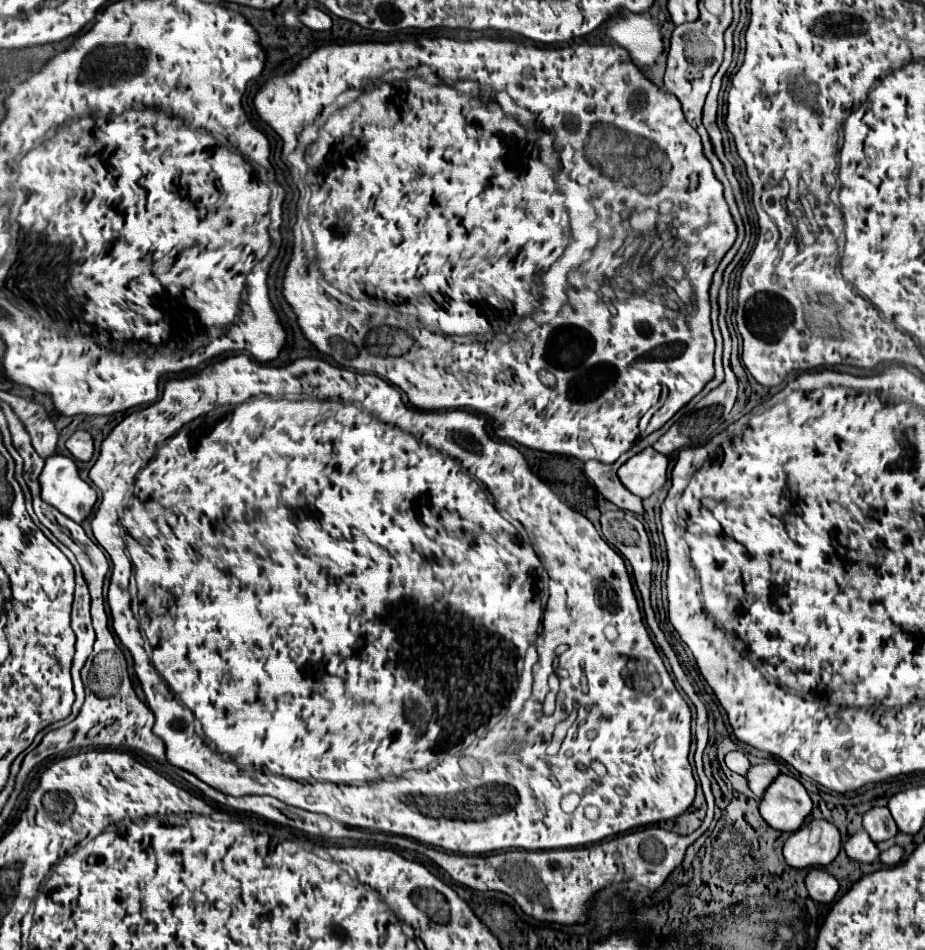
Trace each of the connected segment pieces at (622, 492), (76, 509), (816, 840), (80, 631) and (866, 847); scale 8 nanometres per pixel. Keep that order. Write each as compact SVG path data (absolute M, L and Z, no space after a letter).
M624 454L622 458L618 458L614 464L602 464L598 460L588 460L584 466L586 476L594 482L596 490L610 502L614 502L618 508L630 510L634 514L642 514L642 500L638 496L634 496L632 492L628 492L622 482L616 476L616 470L628 460L630 456Z
M54 454L46 458L46 466L40 474L40 488L42 500L74 522L84 522L96 504L94 488L80 478L70 456Z
M812 820L784 842L784 860L794 868L828 866L840 848L840 830L828 820Z
M74 562L72 566L76 570L76 592L74 592L74 604L72 604L72 630L76 634L76 656L74 656L74 666L72 666L72 680L74 680L74 690L80 692L82 688L80 670L86 658L92 654L94 628L90 620L90 594L88 594L86 582L82 578L78 562Z
M858 830L854 836L850 836L848 842L844 844L844 850L852 860L858 860L858 862L874 862L880 854L866 830Z

